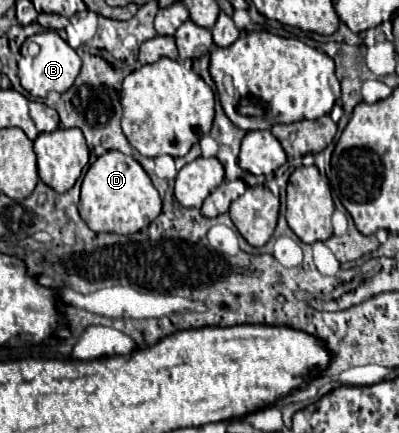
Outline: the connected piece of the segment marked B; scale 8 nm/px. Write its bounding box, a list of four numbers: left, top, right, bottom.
[18,30,80,98]

